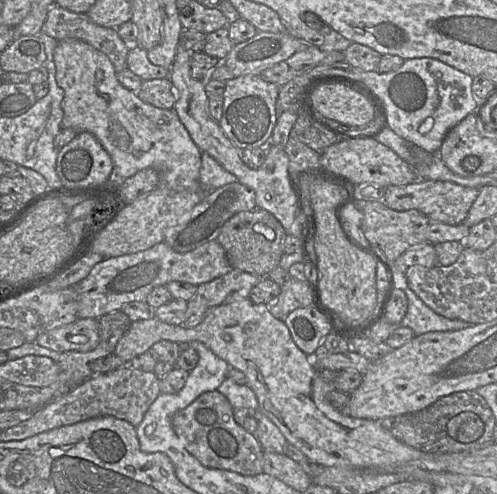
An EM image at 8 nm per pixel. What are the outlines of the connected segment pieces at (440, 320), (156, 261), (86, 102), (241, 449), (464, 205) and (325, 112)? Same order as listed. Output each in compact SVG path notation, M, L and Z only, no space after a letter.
M397 273L397 286L401 288L408 300L407 312L398 326L411 328L415 335L433 331L456 331L471 326L460 319L449 319L437 314L428 307L417 294L408 286L405 273Z
M218 240L209 241L185 253L174 251L163 241L143 251L104 258L76 286L77 318L99 319L107 313L121 310L128 302L146 301L148 294L157 286L166 285L172 281L199 286L229 273L232 269L226 252Z
M76 40L58 41L54 50L57 84L64 91L62 127L79 132L90 132L110 155L114 164L113 182L127 179L137 172L153 168L160 177L160 186L173 191L201 192L200 169L202 151L172 109L160 109L143 102L136 94L120 84L116 69L109 58L89 44Z
M218 390L202 393L172 418L179 440L202 465L237 472L244 476L263 473L263 448L254 434L240 426L234 418L229 400Z
M417 178L414 182L406 185L387 186L384 203L387 207L397 211L419 210L431 222L457 225L464 222L479 190L480 188L462 186L450 181Z
M343 84L318 86L309 94L309 104L315 113L343 126L360 127L373 117L369 100Z

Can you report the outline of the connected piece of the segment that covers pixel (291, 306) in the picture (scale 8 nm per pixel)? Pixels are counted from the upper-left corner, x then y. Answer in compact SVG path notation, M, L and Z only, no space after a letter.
M291 277L281 286L279 296L267 305L275 318L285 321L288 314L297 308L315 308L316 300L317 294L310 282Z

